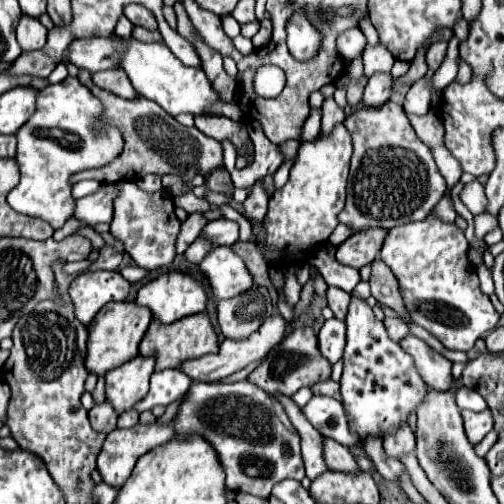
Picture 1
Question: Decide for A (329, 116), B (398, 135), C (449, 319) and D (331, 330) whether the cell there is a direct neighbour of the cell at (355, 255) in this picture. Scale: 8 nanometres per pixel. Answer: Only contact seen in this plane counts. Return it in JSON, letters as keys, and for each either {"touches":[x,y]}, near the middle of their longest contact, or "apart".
{"A":"apart","B":{"touches":[373,227]},"C":{"touches":[382,244]},"D":"apart"}

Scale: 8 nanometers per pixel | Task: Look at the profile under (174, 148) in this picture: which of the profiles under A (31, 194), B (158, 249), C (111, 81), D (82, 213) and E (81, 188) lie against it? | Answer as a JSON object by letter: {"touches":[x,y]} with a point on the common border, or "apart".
{"A":{"touches":[105,122]},"B":{"touches":[126,180]},"C":{"touches":[111,91]},"D":{"touches":[109,183]},"E":{"touches":[87,179]}}

